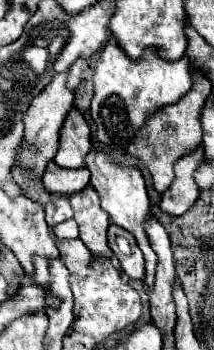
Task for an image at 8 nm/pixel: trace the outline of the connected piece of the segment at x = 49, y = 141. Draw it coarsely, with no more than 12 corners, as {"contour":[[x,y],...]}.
{"contour":[[67,72],[31,100],[23,116],[19,160],[35,178],[59,148],[59,130],[73,106]]}

